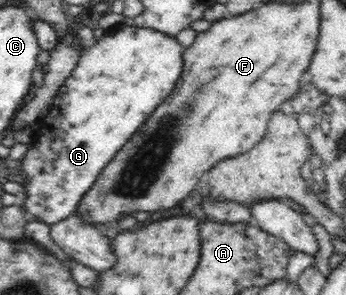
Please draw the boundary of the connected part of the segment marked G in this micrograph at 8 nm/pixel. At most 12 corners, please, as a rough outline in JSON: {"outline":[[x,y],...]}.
{"outline":[[119,25],[87,43],[22,159],[24,209],[78,207],[172,93],[185,49]]}

